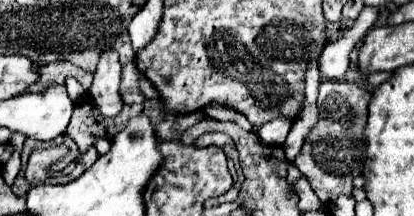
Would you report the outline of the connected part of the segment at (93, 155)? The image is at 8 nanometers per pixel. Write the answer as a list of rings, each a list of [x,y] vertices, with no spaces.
[[[88,151],[88,153],[84,153],[80,159],[78,159],[78,163],[76,163],[76,169],[68,175],[68,179],[66,181],[72,181],[72,179],[76,179],[76,177],[80,177],[94,161],[98,159],[98,153],[96,151]]]

